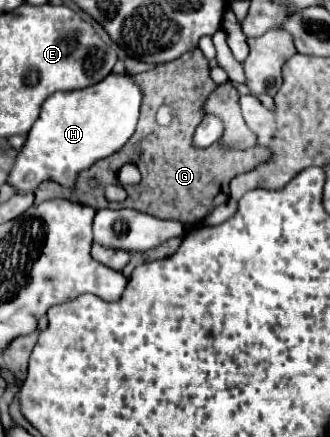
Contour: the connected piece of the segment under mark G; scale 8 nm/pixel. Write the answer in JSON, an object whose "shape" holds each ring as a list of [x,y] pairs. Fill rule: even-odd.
{"shape":[[[199,48],[185,52],[173,62],[159,64],[149,72],[135,74],[133,78],[145,90],[145,102],[141,106],[141,118],[133,138],[129,138],[129,142],[117,154],[111,154],[109,158],[95,162],[89,170],[83,170],[73,188],[65,188],[51,180],[41,182],[35,190],[35,204],[49,198],[67,198],[97,210],[107,208],[111,204],[107,204],[103,196],[105,184],[117,184],[119,168],[123,164],[135,164],[141,170],[141,182],[127,186],[127,200],[123,202],[123,208],[143,210],[163,220],[199,222],[219,204],[221,186],[229,186],[237,174],[251,172],[255,166],[271,158],[271,152],[265,146],[255,146],[249,150],[231,150],[219,142],[207,148],[193,146],[193,132],[205,116],[203,104],[217,88],[209,76],[209,60]],[[91,178],[99,180],[97,188],[89,188],[87,180]]]}

